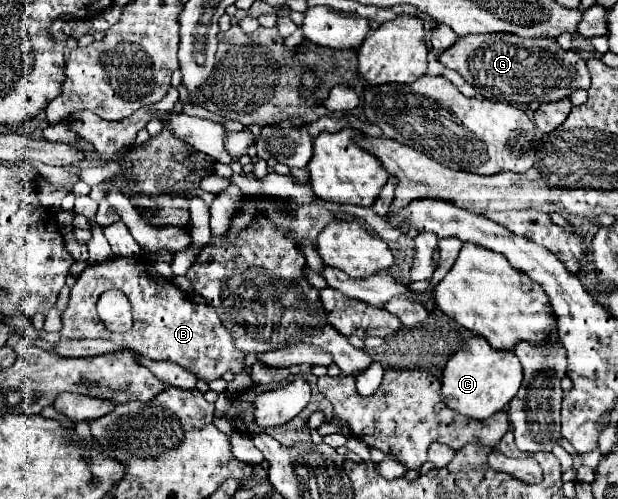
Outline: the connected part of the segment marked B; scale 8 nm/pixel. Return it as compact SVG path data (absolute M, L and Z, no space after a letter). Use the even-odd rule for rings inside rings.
M111 257L103 263L87 265L71 289L59 333L65 339L111 339L113 343L139 351L153 361L173 361L187 367L203 381L219 379L225 371L241 373L245 359L243 351L233 345L231 333L223 327L215 309L207 303L205 307L195 307L189 295L175 287L169 279L161 277L153 263L145 257ZM109 289L121 289L131 301L133 327L127 333L109 331L97 317L95 303L99 295Z

